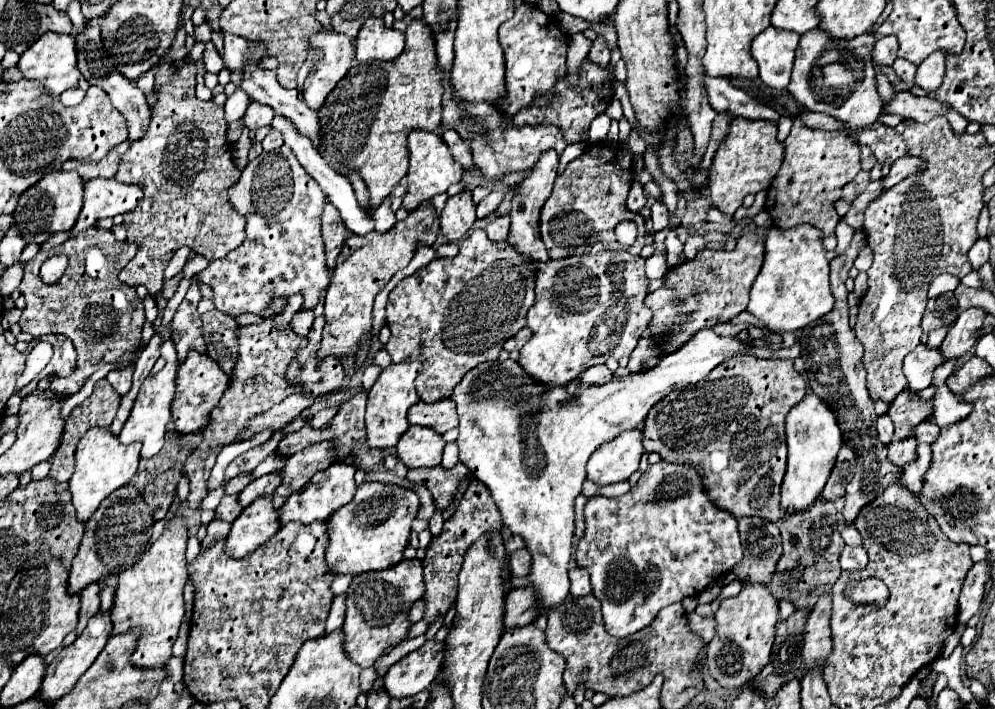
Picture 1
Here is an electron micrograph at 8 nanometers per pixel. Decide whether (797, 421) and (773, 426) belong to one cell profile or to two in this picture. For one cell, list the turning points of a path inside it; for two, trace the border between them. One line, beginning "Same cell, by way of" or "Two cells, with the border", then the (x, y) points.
Two cells, with the border (781, 506), (781, 485), (787, 470), (785, 421), (788, 412), (807, 395)

